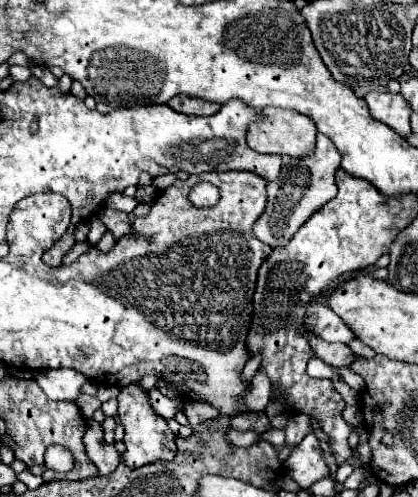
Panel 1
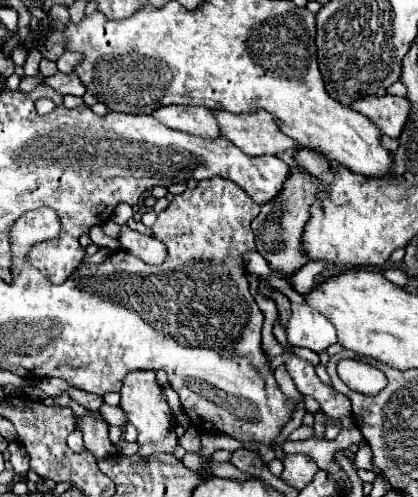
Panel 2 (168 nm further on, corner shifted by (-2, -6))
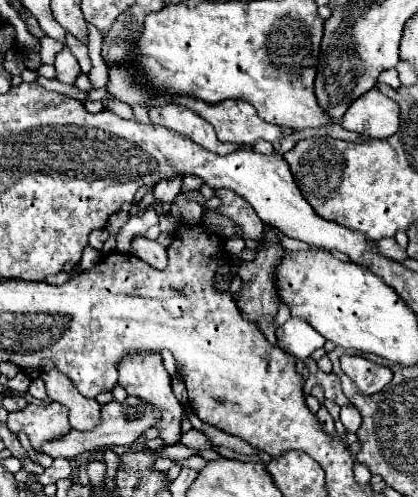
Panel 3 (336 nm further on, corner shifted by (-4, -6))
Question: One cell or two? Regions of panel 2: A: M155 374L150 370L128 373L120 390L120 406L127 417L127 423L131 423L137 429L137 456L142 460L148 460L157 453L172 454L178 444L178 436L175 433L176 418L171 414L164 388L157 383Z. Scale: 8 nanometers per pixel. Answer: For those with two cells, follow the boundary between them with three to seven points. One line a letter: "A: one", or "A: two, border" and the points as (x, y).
A: one

